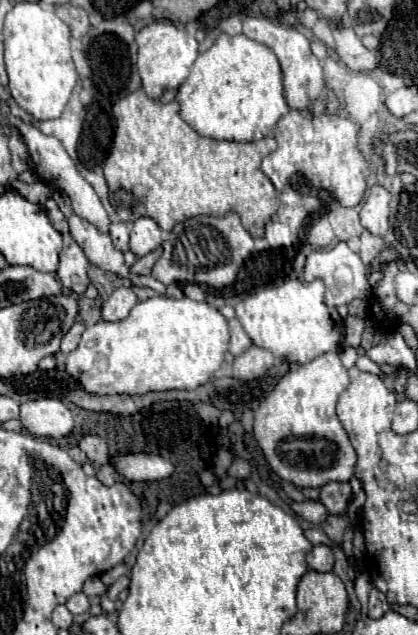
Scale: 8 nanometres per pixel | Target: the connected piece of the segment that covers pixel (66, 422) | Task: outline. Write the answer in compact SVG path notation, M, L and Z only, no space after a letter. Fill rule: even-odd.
M56 398L30 400L20 406L20 422L34 436L62 438L74 428L72 412Z

